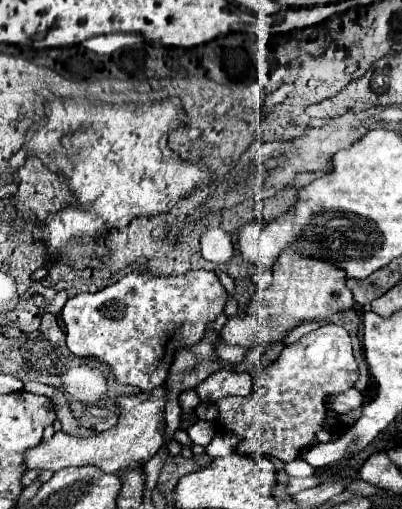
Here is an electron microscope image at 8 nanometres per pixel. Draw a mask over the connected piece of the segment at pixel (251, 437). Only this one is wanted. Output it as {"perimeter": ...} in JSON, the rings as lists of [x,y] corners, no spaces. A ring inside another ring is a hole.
{"perimeter":[[[324,325],[312,333],[306,333],[300,341],[286,345],[280,353],[280,357],[260,375],[260,379],[254,383],[252,393],[248,397],[228,397],[220,399],[218,411],[220,417],[216,425],[222,431],[234,431],[240,437],[240,453],[246,455],[270,455],[276,457],[284,463],[294,461],[304,447],[310,447],[316,431],[322,429],[324,417],[326,417],[326,399],[328,395],[336,395],[342,391],[348,391],[354,387],[358,381],[358,365],[352,355],[352,345],[350,345],[350,335],[344,327],[340,325]]]}

